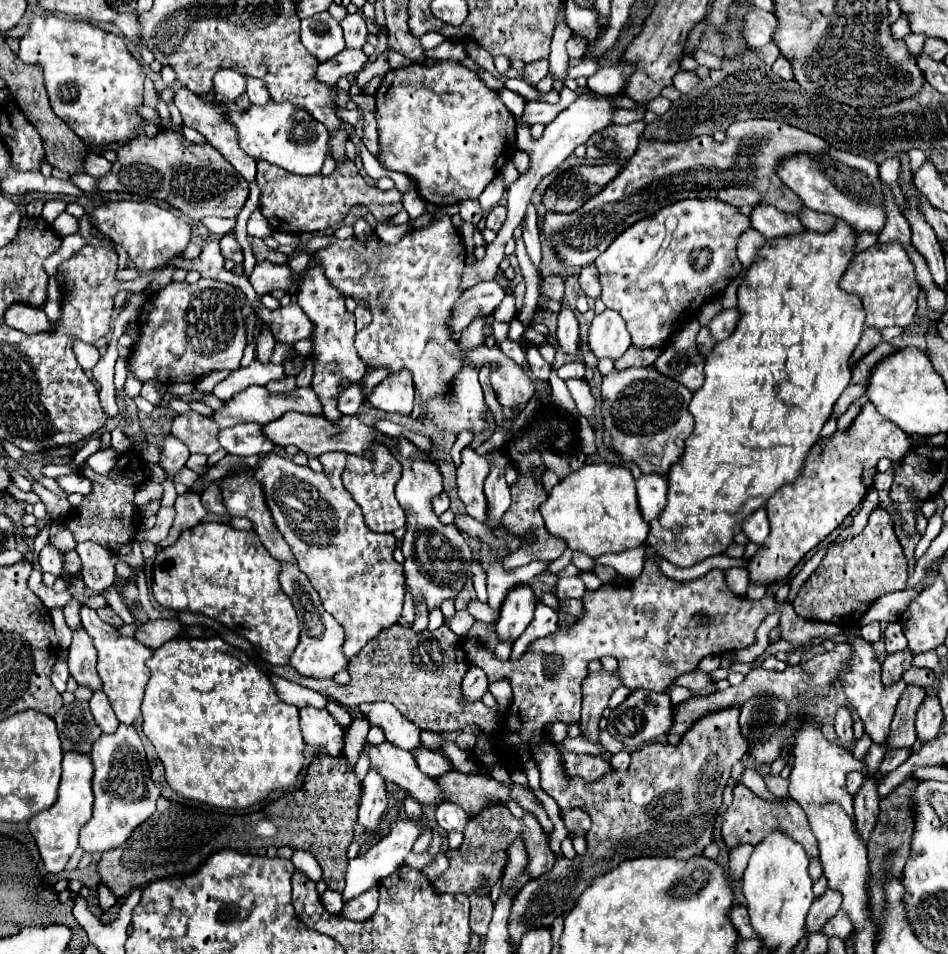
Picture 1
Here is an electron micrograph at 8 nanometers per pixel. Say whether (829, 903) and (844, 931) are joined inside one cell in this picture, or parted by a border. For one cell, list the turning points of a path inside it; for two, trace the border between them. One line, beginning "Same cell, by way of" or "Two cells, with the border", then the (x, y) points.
Two cells, with the border (820, 932), (820, 930), (824, 927), (824, 924), (826, 924), (826, 922), (828, 922), (830, 918), (833, 918), (840, 910)

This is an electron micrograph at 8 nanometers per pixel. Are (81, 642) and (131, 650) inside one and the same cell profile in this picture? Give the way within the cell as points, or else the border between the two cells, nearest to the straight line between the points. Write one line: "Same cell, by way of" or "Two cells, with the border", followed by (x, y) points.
Two cells, with the border (81, 625), (84, 626), (92, 637), (93, 645), (97, 650), (97, 671), (101, 680), (101, 689)

